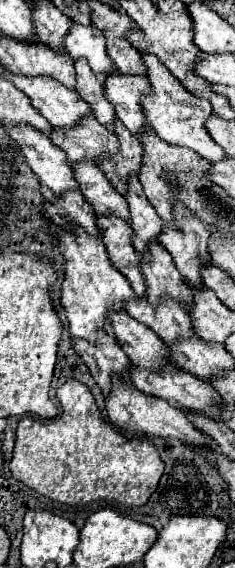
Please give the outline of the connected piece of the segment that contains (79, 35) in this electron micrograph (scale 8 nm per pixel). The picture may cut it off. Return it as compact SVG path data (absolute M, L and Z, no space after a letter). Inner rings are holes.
M73 22L63 38L63 46L73 60L87 58L95 74L107 74L107 70L113 70L113 62L111 58L107 58L103 46L103 34L99 34L95 26L81 26Z

